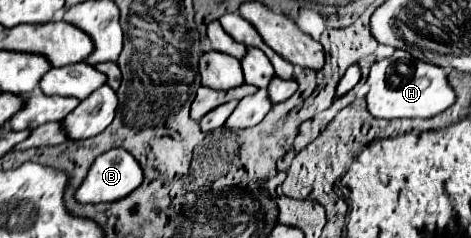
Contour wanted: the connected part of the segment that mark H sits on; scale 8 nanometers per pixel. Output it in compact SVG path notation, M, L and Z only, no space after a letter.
M395 50L391 58L375 62L365 84L369 86L369 92L365 94L367 110L373 118L431 118L455 102L447 72L439 66L411 58L407 50Z

